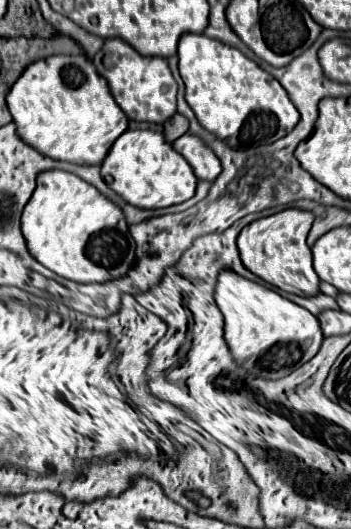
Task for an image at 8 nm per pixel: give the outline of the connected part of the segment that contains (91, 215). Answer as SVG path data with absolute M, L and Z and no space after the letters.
M49 169L37 175L37 187L21 213L21 231L27 241L29 253L41 265L51 269L59 277L77 283L105 283L123 277L135 261L135 241L127 231L121 209L113 205L105 195L101 195L93 185L85 183L81 177L61 169Z

